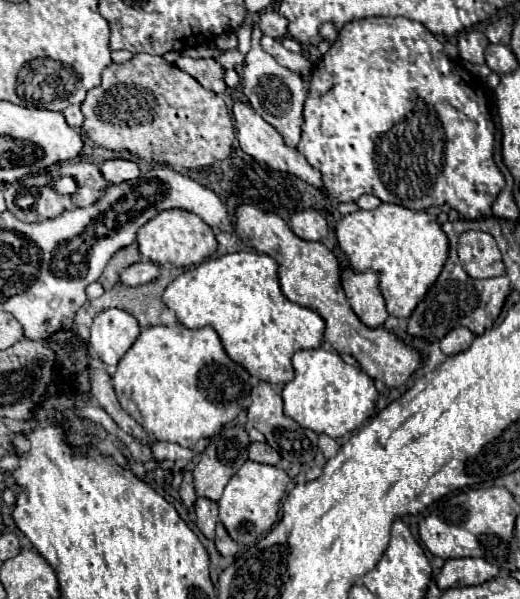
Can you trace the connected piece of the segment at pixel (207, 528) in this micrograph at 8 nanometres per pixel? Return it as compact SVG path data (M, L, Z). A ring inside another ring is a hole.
M197 498L195 502L195 514L197 514L197 528L205 534L205 538L209 540L215 540L215 524L217 524L217 502L211 502L211 500L201 500Z

